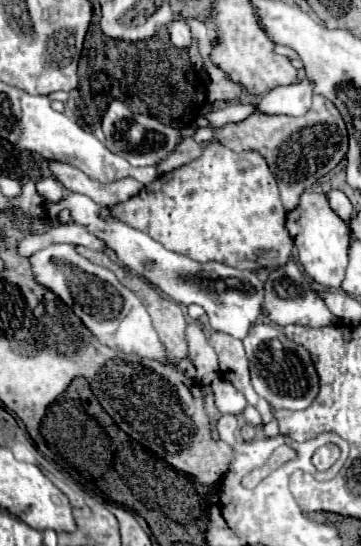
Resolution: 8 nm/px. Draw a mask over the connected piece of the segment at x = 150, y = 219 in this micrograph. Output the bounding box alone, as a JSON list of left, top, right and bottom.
[109,142,293,270]

